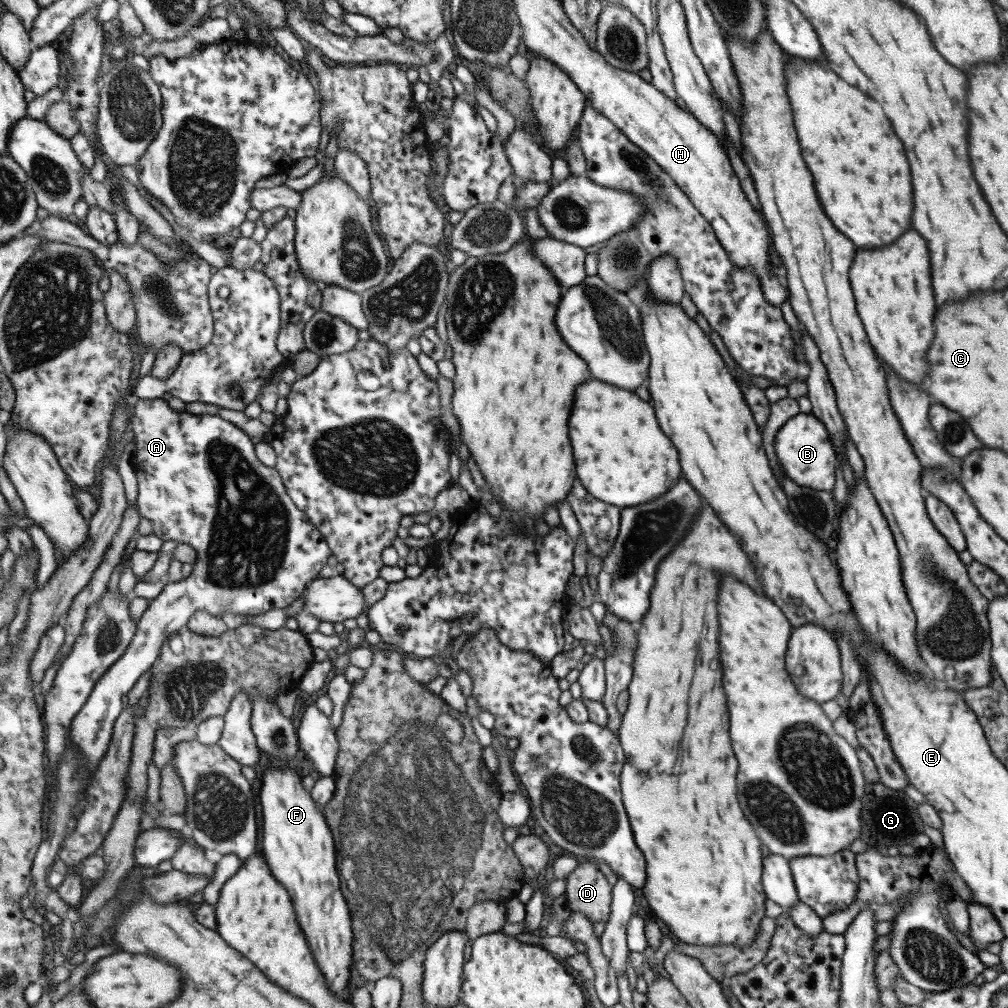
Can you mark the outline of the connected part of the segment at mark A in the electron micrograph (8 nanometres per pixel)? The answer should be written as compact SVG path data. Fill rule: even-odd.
M159 398L154 400L139 400L139 402L137 402L137 406L135 406L135 418L132 418L131 431L134 433L134 440L136 443L133 467L138 481L136 507L138 508L139 514L152 523L154 526L153 534L158 538L161 538L161 540L175 540L179 543L194 546L195 550L198 552L198 559L188 577L183 578L177 583L171 582L170 584L167 584L163 588L163 591L150 601L147 609L138 621L138 632L135 633L134 640L129 645L126 653L123 654L118 662L99 679L87 704L82 708L82 712L79 713L72 722L72 743L78 746L80 753L84 756L84 760L79 763L85 763L90 768L92 778L98 769L99 763L110 750L111 741L114 740L115 723L121 716L121 713L126 709L125 704L123 704L123 696L125 696L127 692L131 692L131 688L133 688L133 686L141 680L141 677L156 664L159 655L162 653L162 646L166 641L166 638L171 637L173 633L179 631L187 633L190 618L193 617L198 610L206 610L209 614L220 617L223 616L223 614L227 614L227 612L239 614L241 616L256 616L257 614L263 614L263 612L269 612L271 608L287 608L289 604L293 604L293 602L303 594L303 590L308 587L311 581L318 579L317 576L319 576L319 572L325 568L329 556L334 555L334 551L331 550L330 543L327 542L323 532L319 531L319 528L315 526L314 523L311 523L306 511L301 510L295 504L294 499L291 498L286 483L283 482L282 475L276 468L269 468L269 466L265 466L265 464L261 462L257 457L256 445L251 442L251 437L233 422L227 421L218 415L193 415L184 410L173 412L173 410L169 408L168 402Z

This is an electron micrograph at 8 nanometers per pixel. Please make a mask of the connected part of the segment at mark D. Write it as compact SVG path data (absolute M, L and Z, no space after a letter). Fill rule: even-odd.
M587 860L578 862L564 880L564 894L572 915L585 917L589 922L608 920L612 886L594 864Z

